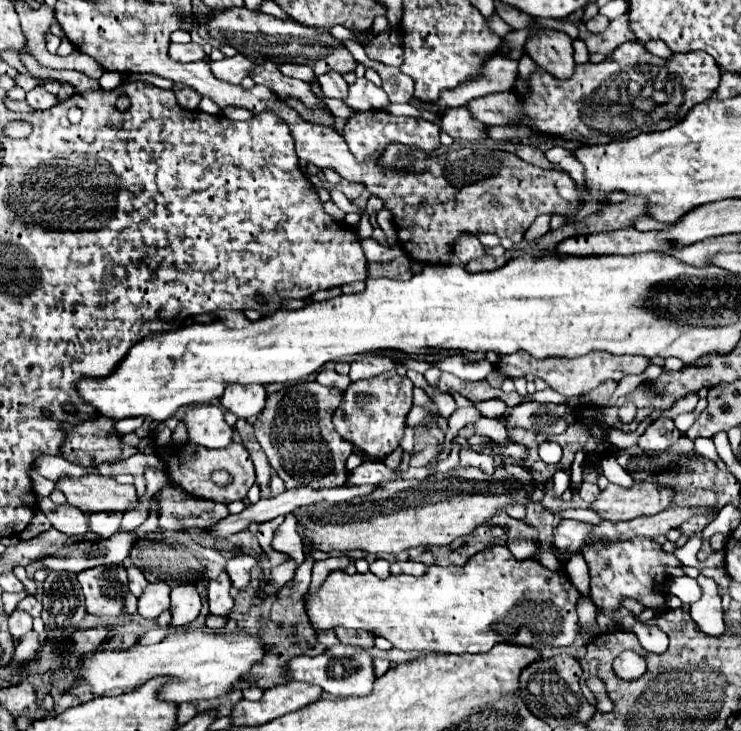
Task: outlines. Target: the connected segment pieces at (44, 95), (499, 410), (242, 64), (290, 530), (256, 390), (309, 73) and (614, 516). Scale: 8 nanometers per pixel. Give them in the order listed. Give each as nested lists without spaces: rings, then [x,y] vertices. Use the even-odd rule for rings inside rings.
[[[42,85],[40,87],[34,87],[32,91],[28,91],[26,93],[26,101],[28,101],[28,105],[32,107],[32,109],[50,109],[50,107],[54,107],[56,103],[58,103],[58,99],[52,95],[52,93],[48,93]]]
[[[494,398],[476,405],[479,412],[488,418],[501,418],[507,408],[505,402],[500,398]]]
[[[237,53],[234,57],[228,57],[228,59],[210,63],[212,75],[218,75],[222,81],[232,83],[232,85],[238,85],[250,73],[252,67],[254,67],[254,63],[240,53]]]
[[[292,513],[286,515],[282,525],[275,531],[272,547],[276,551],[288,554],[300,565],[305,559],[305,554],[297,527],[296,517]]]
[[[232,385],[226,387],[224,395],[220,397],[222,407],[232,411],[240,419],[248,419],[252,415],[260,415],[264,409],[266,391],[262,385]]]
[[[284,63],[284,65],[280,65],[280,69],[282,69],[284,75],[288,75],[288,77],[296,77],[296,79],[302,79],[302,81],[306,81],[306,83],[312,83],[312,81],[316,79],[312,67],[308,67],[308,65]]]
[[[636,483],[636,487],[624,489],[620,485],[608,485],[598,499],[590,505],[602,521],[630,521],[640,515],[656,515],[670,507],[674,491],[656,483]]]

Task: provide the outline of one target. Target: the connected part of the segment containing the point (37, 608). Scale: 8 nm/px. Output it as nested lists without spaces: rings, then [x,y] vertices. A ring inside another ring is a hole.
[[[28,595],[26,599],[22,599],[22,601],[18,603],[18,609],[22,609],[22,611],[28,611],[32,617],[40,617],[40,611],[42,611],[42,603],[40,603],[36,597]]]

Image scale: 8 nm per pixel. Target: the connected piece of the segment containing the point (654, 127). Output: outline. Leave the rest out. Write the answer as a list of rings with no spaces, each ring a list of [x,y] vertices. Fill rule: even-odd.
[[[622,43],[606,61],[602,63],[584,63],[576,65],[574,75],[570,79],[556,79],[554,75],[548,75],[542,67],[536,69],[528,77],[528,87],[530,93],[524,97],[518,97],[522,103],[522,121],[520,123],[508,123],[508,125],[524,125],[530,127],[532,131],[544,135],[544,137],[554,137],[554,139],[564,139],[564,141],[578,141],[582,145],[602,145],[610,143],[614,139],[628,141],[630,137],[636,137],[640,133],[650,133],[650,131],[664,131],[684,119],[684,115],[696,105],[706,101],[716,87],[720,85],[720,67],[712,61],[712,57],[704,51],[694,51],[694,53],[678,53],[668,59],[654,57],[648,53],[640,43]],[[620,95],[628,95],[628,101],[620,101]]]

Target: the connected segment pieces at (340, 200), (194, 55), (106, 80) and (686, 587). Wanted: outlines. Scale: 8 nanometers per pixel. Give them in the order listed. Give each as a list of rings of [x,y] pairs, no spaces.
[[[338,190],[330,191],[330,199],[342,210],[345,214],[348,213],[358,213],[362,214],[364,211],[355,204],[354,202],[350,202],[342,192]]]
[[[192,41],[186,45],[170,43],[170,57],[180,63],[194,63],[194,61],[202,61],[206,57],[206,53],[198,43],[192,43]]]
[[[104,71],[102,77],[99,79],[99,84],[104,90],[113,90],[122,82],[125,73],[116,73]]]
[[[688,575],[672,577],[670,583],[668,583],[668,591],[670,591],[672,595],[676,595],[678,599],[682,599],[682,603],[686,603],[686,605],[698,601],[700,595],[702,595],[702,589],[698,587],[696,579],[692,579],[692,577],[688,577]]]

